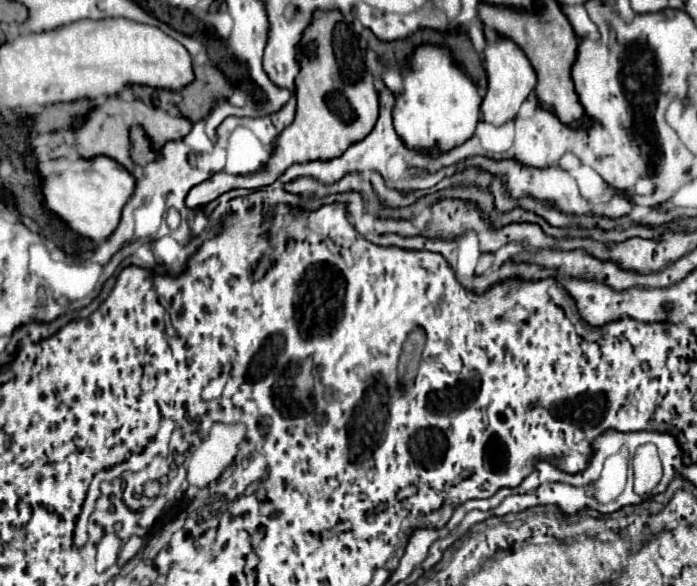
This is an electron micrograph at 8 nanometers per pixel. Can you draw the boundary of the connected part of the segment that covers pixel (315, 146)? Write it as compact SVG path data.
M315 11L313 23L305 29L305 35L299 43L301 73L295 81L297 115L295 121L279 135L275 153L271 155L267 169L253 175L229 175L223 171L215 173L211 179L191 189L191 193L187 195L189 209L201 211L207 203L231 189L257 191L261 187L267 187L295 163L329 161L341 157L349 145L365 139L371 133L379 117L379 93L373 85L371 73L367 71L357 35L349 27L351 25L339 11Z

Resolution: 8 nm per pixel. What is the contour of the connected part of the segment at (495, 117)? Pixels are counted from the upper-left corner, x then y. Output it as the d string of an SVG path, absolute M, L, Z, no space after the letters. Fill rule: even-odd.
M495 37L493 43L491 41L487 43L485 71L487 71L489 87L487 87L487 95L483 99L483 105L481 105L481 115L483 115L483 121L499 127L499 125L505 125L507 121L513 121L517 117L521 103L529 97L529 93L537 85L537 75L529 67L525 53L513 41L507 41L503 37Z

